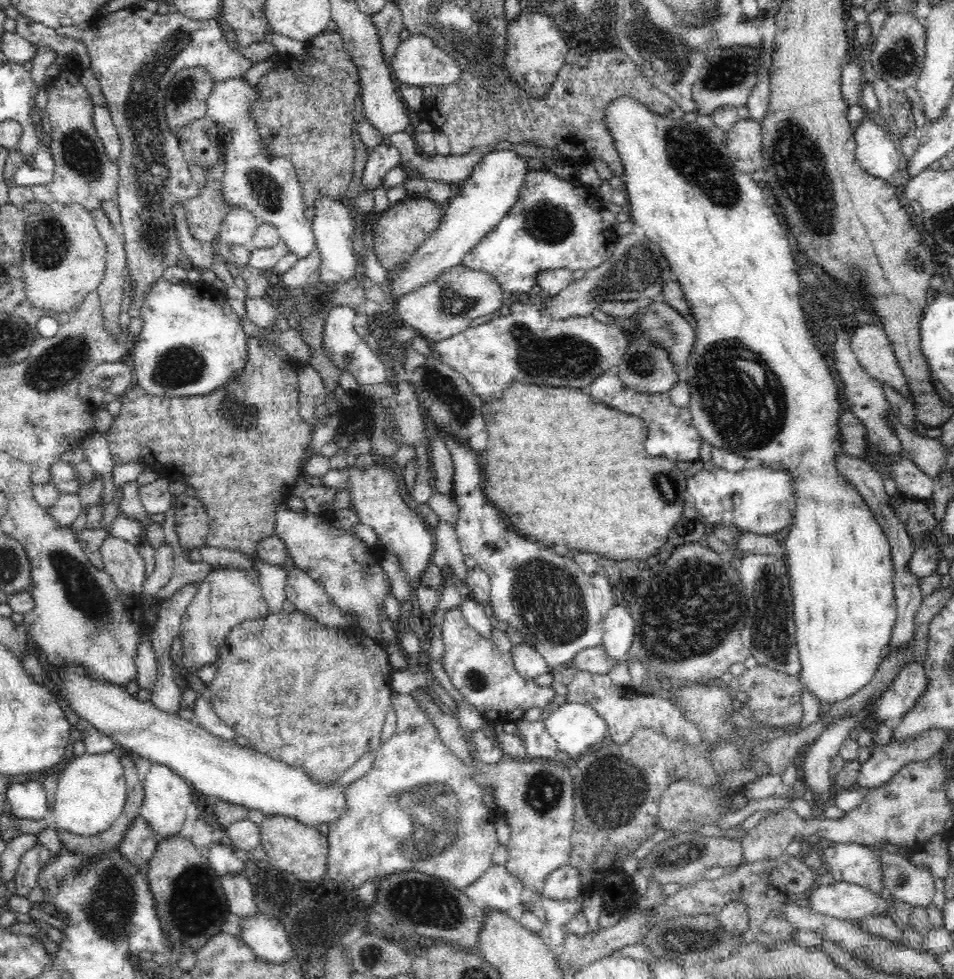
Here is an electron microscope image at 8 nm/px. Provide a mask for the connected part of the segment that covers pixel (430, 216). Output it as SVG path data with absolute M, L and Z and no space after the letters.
M407 195L403 201L390 206L382 218L377 220L374 231L373 251L378 262L386 270L396 269L416 252L430 232L440 226L442 216L443 206L424 197Z

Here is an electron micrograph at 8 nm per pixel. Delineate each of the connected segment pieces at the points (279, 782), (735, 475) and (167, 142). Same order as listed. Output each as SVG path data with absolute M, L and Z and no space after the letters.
M86 665L60 674L62 676L58 676L58 670L52 670L58 692L70 702L70 708L80 718L96 726L95 730L102 735L111 737L116 749L126 746L151 763L170 767L206 796L214 796L248 810L260 810L264 816L290 816L300 824L314 827L324 822L332 824L345 808L346 786L342 787L336 781L313 782L296 767L268 758L252 747L214 736L198 723L188 722L178 714L164 714L153 702L138 702L126 687L96 677Z
M707 464L687 480L687 496L712 525L766 536L774 535L792 522L796 504L788 474L764 466L728 472L714 464Z
M134 6L96 18L88 30L64 26L56 28L55 32L60 37L72 37L76 41L84 41L88 56L91 57L89 68L94 73L94 77L100 81L102 93L106 98L105 105L111 112L121 140L121 156L116 162L118 187L116 202L119 205L123 228L127 274L131 278L132 293L134 293L133 303L127 312L132 316L131 318L136 318L144 292L150 288L149 284L164 279L166 268L186 265L185 252L174 228L172 206L176 202L186 204L187 201L199 195L198 184L192 179L184 156L180 156L177 136L167 125L164 93L173 77L182 68L204 65L209 69L216 83L228 78L240 77L256 63L236 53L234 48L228 48L226 36L222 34L214 17L208 20L195 20L180 12L168 13L164 16L164 14L152 13Z

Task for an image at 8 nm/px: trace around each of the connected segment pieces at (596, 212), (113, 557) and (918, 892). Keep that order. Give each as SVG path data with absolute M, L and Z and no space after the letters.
M550 171L528 172L517 201L509 208L508 214L462 259L467 270L484 271L492 275L509 298L524 297L538 282L538 274L544 271L568 269L590 270L602 266L614 254L619 236L614 233L602 218L600 197L593 189L583 185L577 178L558 179Z
M113 535L108 536L99 548L104 572L108 573L116 586L127 595L139 597L145 580L145 563L139 552L139 545L131 544Z
M884 845L880 847L880 869L888 894L913 907L926 909L932 903L934 878L930 870L914 867L904 856L886 851Z

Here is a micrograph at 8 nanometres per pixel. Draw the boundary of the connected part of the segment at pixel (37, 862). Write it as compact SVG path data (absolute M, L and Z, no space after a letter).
M36 843L28 852L20 858L16 874L14 876L18 896L28 896L33 888L37 887L38 876L42 874L44 866L50 860L48 848Z

